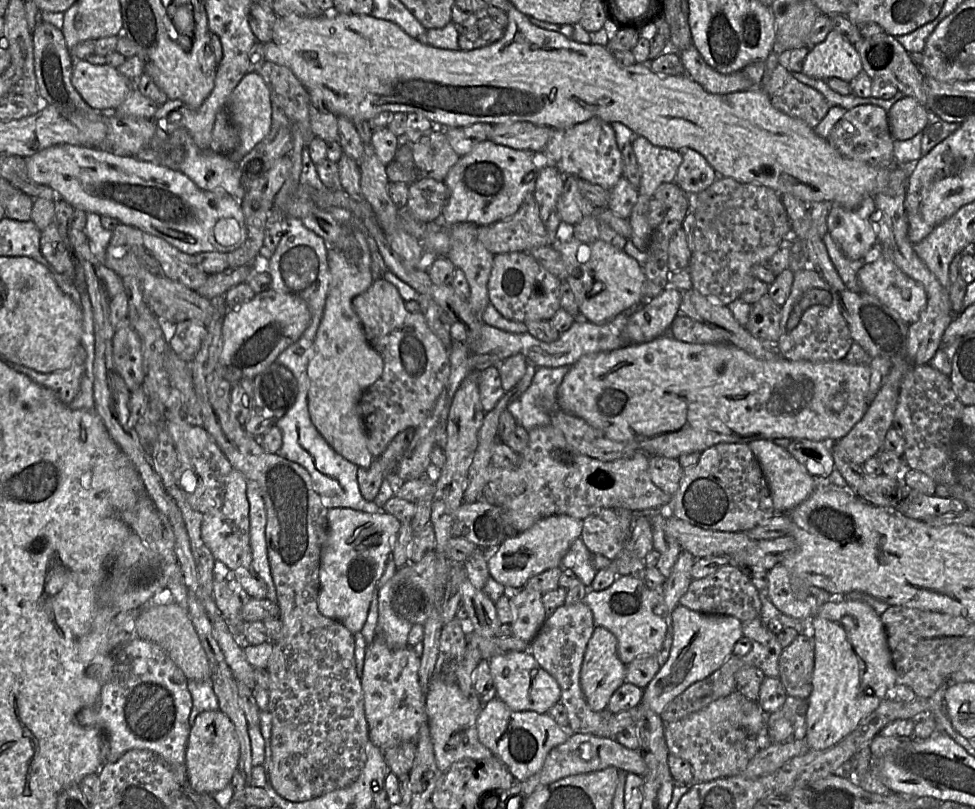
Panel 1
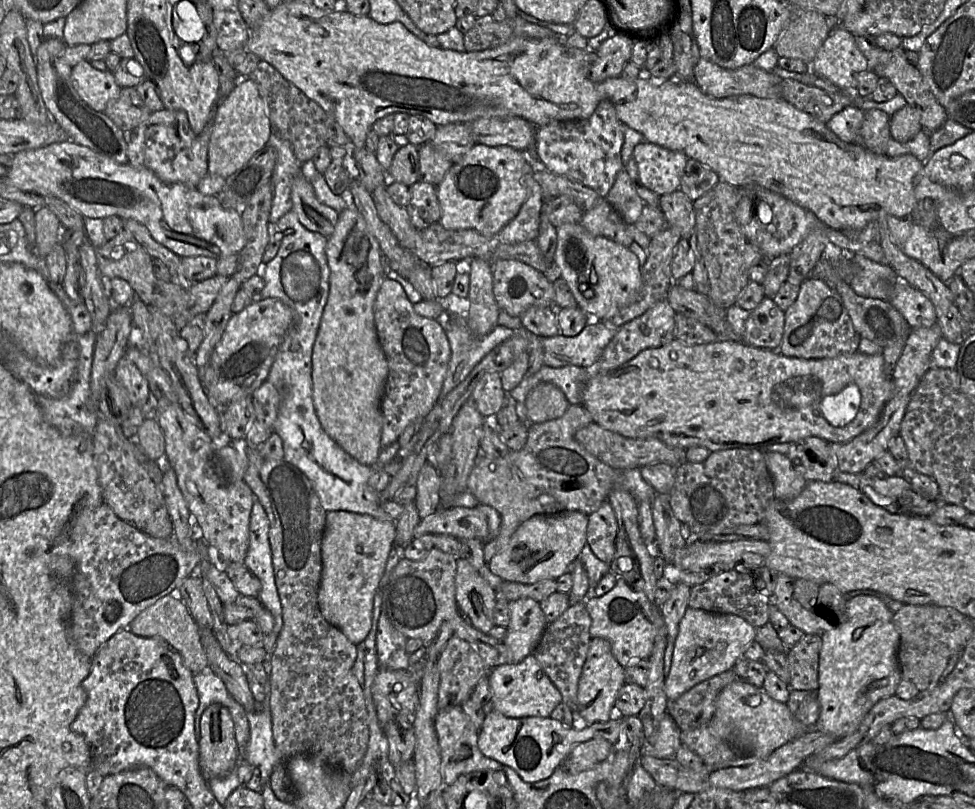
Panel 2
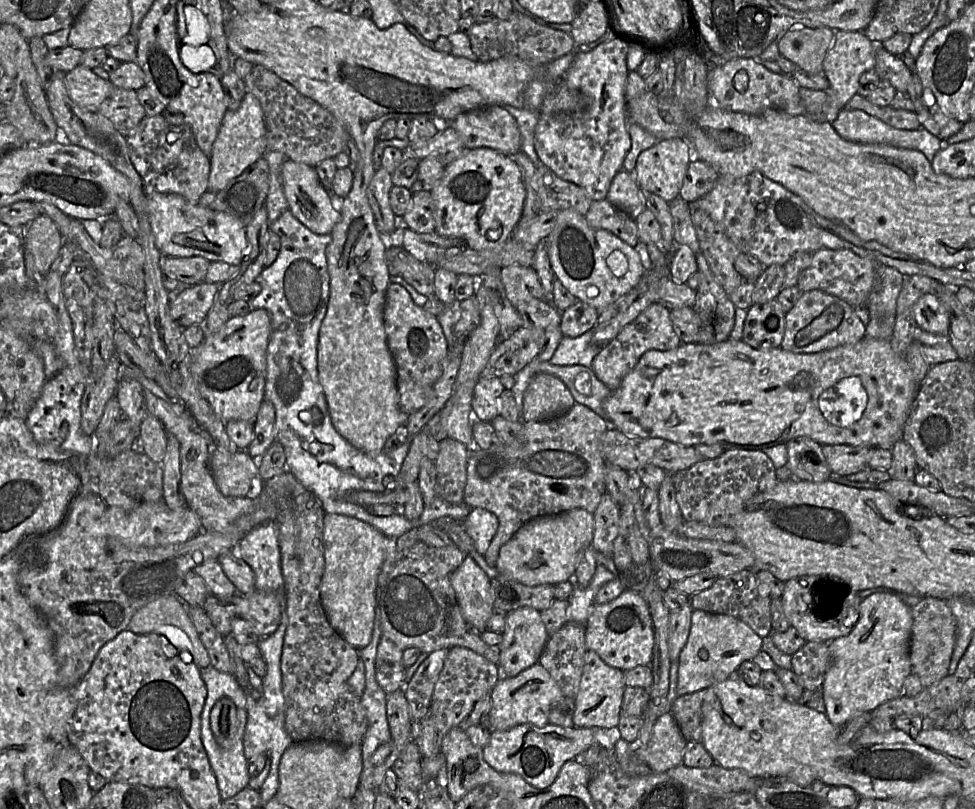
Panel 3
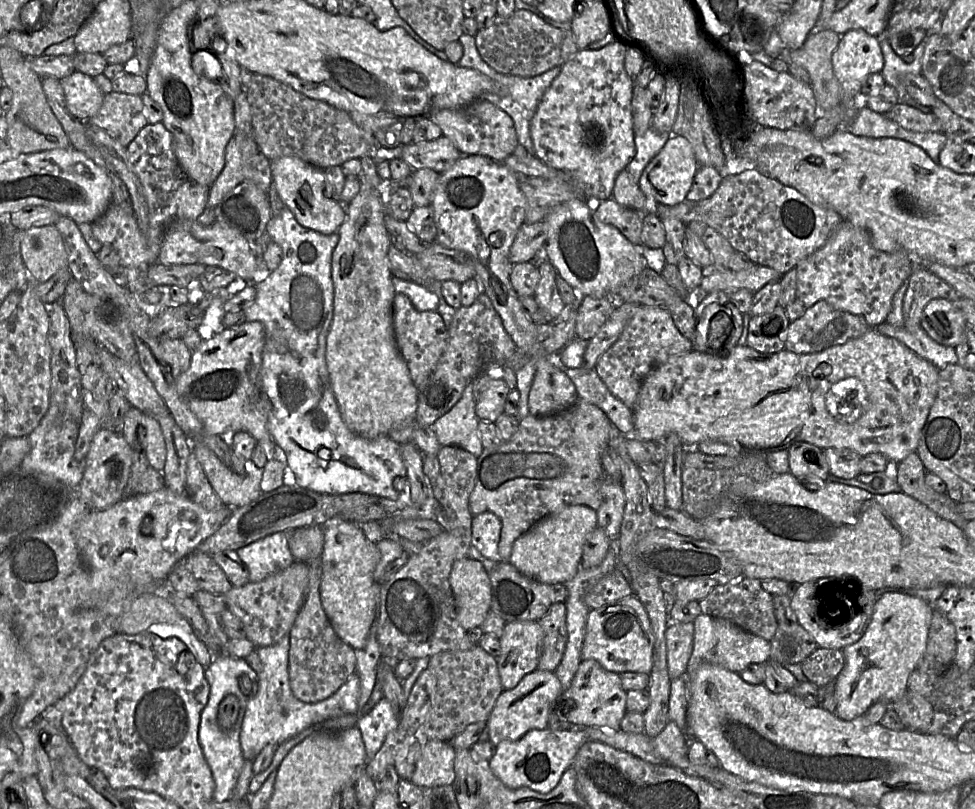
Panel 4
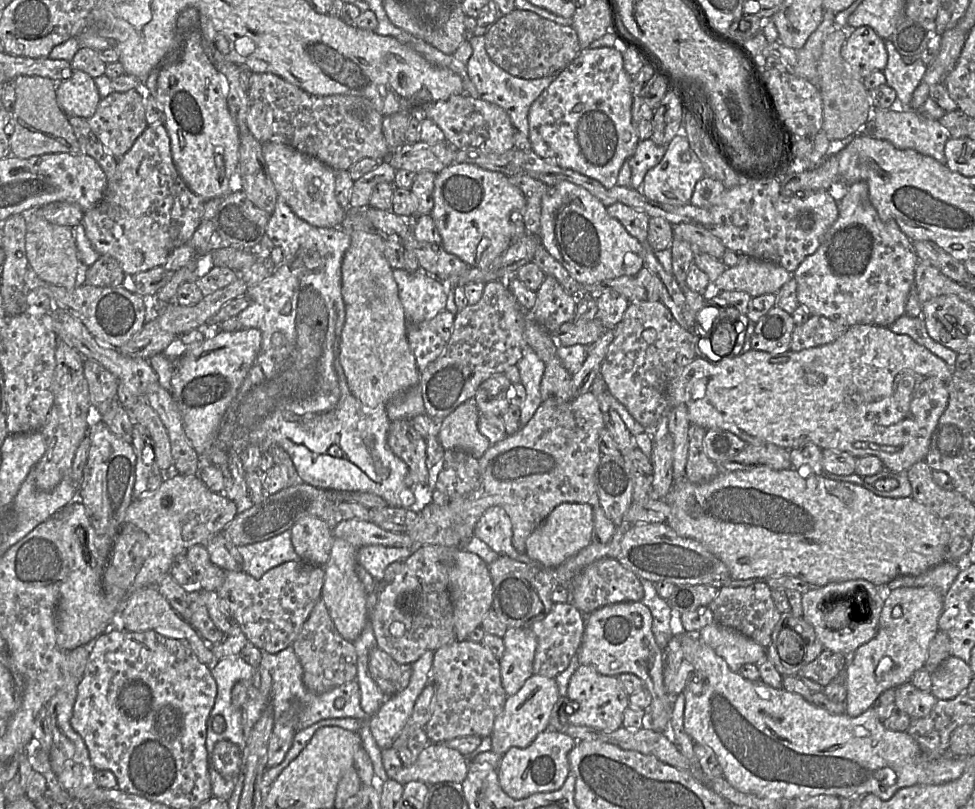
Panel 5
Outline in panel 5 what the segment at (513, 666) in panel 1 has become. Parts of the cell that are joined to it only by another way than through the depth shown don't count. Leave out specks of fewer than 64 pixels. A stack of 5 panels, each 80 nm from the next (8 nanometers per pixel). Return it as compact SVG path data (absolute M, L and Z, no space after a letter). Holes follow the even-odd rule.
M530 676L516 694L507 696L502 712L496 717L490 735L492 751L501 757L512 747L528 747L539 733L548 729L550 714L558 698L554 678Z

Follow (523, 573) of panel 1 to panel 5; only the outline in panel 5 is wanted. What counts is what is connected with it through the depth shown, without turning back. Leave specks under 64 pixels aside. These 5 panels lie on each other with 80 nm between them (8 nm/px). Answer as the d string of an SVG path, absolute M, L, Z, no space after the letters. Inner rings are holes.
M561 504L527 538L524 553L533 563L543 568L556 568L591 544L593 523L593 509L590 505Z

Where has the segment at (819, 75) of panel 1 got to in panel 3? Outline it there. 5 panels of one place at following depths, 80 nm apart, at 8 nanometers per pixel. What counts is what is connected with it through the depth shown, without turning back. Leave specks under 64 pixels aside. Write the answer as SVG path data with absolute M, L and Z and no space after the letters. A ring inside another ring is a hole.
M834 30L835 38L832 46L823 61L823 74L829 81L826 90L828 100L822 108L820 115L809 116L818 122L830 123L837 118L850 99L857 94L860 77L875 67L875 54L872 41L863 31Z

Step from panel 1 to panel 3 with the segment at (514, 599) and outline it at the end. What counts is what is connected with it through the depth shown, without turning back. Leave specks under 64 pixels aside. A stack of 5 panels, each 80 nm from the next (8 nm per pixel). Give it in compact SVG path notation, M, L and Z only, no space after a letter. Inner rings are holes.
M529 607L508 613L502 635L499 679L513 678L538 663L549 638L540 612Z

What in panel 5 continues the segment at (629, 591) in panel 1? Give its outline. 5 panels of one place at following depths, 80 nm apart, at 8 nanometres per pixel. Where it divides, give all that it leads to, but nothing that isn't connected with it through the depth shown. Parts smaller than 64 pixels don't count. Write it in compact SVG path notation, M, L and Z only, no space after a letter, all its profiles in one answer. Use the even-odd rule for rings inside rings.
M623 602L601 607L586 616L582 644L577 653L580 665L593 667L606 676L634 674L649 690L652 702L646 715L646 725L656 732L668 733L674 706L674 697L662 683L665 653L658 647L652 632L653 618L642 602ZM635 616L641 618L641 627L634 624Z

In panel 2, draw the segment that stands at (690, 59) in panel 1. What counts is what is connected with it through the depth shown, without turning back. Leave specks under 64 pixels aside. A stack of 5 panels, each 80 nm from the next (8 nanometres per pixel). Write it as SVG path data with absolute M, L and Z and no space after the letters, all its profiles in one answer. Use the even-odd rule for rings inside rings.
M701 57L694 68L692 82L704 94L722 99L745 94L758 98L782 98L780 81L773 72L764 71L753 64L725 69Z

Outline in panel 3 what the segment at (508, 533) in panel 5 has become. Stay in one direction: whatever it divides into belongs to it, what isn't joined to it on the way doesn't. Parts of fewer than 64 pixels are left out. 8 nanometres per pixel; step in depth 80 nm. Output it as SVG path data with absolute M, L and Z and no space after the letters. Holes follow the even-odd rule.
M475 508L464 520L464 526L477 552L483 556L497 533L497 516L488 510Z

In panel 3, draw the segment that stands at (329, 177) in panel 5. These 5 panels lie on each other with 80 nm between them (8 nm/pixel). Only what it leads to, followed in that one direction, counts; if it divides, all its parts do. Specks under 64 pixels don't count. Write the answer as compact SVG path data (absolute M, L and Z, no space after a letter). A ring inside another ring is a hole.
M287 159L281 167L281 178L288 210L311 232L319 235L331 234L340 220L341 209L338 212L332 206L328 190L321 184L315 167Z

